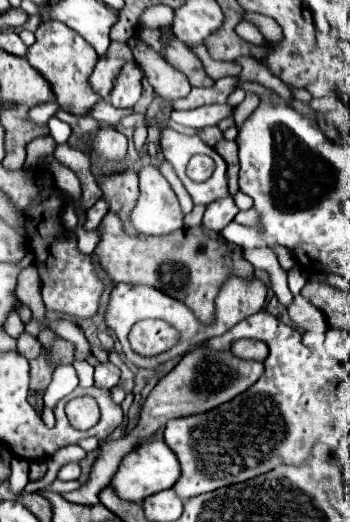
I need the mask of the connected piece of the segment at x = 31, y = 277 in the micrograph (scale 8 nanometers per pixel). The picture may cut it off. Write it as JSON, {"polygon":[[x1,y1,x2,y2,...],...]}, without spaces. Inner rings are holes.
{"polygon":[[28,266,22,270,22,274,18,276,18,288,16,288,16,296,32,310,32,316,36,320,44,320,46,318,46,310,42,304,42,296,40,296,40,278,36,272,36,266]]}

